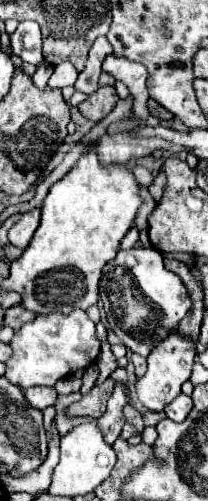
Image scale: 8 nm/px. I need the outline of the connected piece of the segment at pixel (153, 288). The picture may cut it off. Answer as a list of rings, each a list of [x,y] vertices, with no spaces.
[[[131,248],[131,250],[119,250],[115,260],[107,262],[107,266],[103,268],[103,272],[113,272],[113,266],[127,266],[127,270],[133,274],[137,286],[141,288],[141,292],[163,312],[161,318],[161,326],[155,332],[157,336],[169,336],[171,332],[177,330],[179,320],[185,318],[185,314],[189,314],[191,310],[191,298],[183,286],[183,282],[179,282],[179,278],[175,274],[171,274],[165,266],[163,266],[163,256],[159,252],[155,252],[153,248]]]

